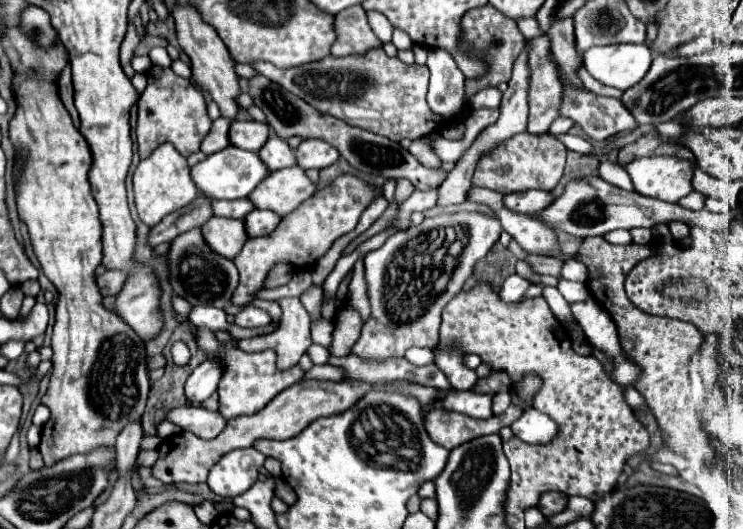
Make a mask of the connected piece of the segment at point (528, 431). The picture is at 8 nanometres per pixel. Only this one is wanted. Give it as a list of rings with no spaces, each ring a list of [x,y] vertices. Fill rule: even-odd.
[[[536,408],[526,410],[510,428],[520,440],[528,444],[548,444],[556,436],[554,420]],[[544,418],[546,418],[546,426],[544,426]]]

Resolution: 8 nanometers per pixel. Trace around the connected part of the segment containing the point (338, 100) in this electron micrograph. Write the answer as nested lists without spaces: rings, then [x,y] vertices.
[[[382,48],[342,58],[326,56],[318,62],[288,70],[270,66],[270,62],[256,62],[252,68],[256,68],[272,82],[278,82],[298,98],[310,102],[310,106],[316,110],[342,118],[352,126],[386,136],[394,142],[400,142],[402,138],[416,140],[446,126],[446,120],[434,114],[426,104],[428,68],[418,64],[404,64],[398,58],[390,58]]]

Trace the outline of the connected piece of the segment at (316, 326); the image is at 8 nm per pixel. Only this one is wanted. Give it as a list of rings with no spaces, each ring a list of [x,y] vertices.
[[[319,318],[311,323],[311,338],[313,343],[320,344],[325,348],[329,348],[332,342],[333,327],[330,326],[332,322]]]

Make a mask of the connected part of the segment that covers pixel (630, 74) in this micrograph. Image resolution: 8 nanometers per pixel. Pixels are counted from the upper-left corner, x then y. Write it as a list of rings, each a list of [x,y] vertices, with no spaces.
[[[646,44],[594,46],[582,54],[582,62],[598,82],[628,90],[646,76],[652,64],[652,52]]]

